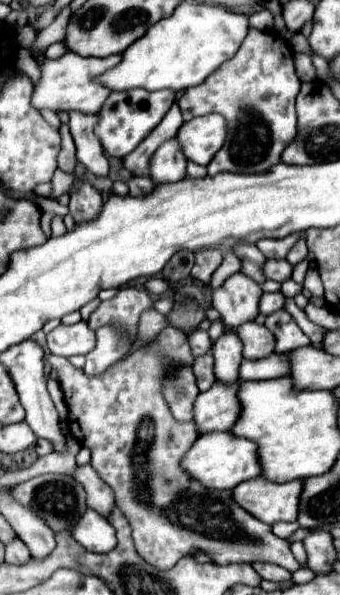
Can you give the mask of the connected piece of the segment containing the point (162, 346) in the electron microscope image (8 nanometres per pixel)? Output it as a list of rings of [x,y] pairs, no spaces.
[[[166,328],[158,334],[156,344],[140,348],[116,362],[108,372],[100,376],[86,376],[82,370],[74,368],[68,358],[48,354],[50,368],[58,374],[60,388],[64,392],[64,402],[68,406],[68,428],[70,434],[92,452],[92,466],[100,478],[114,490],[116,506],[124,512],[132,526],[132,540],[136,552],[158,570],[170,570],[184,554],[204,552],[216,564],[234,564],[234,562],[274,562],[288,572],[302,568],[302,564],[290,552],[290,544],[270,532],[270,526],[248,514],[242,506],[232,500],[232,490],[212,490],[202,486],[198,480],[190,478],[188,472],[180,466],[184,454],[198,440],[194,422],[174,420],[168,404],[160,394],[160,382],[164,382],[164,370],[174,364],[192,364],[190,346],[186,334],[176,328]]]

